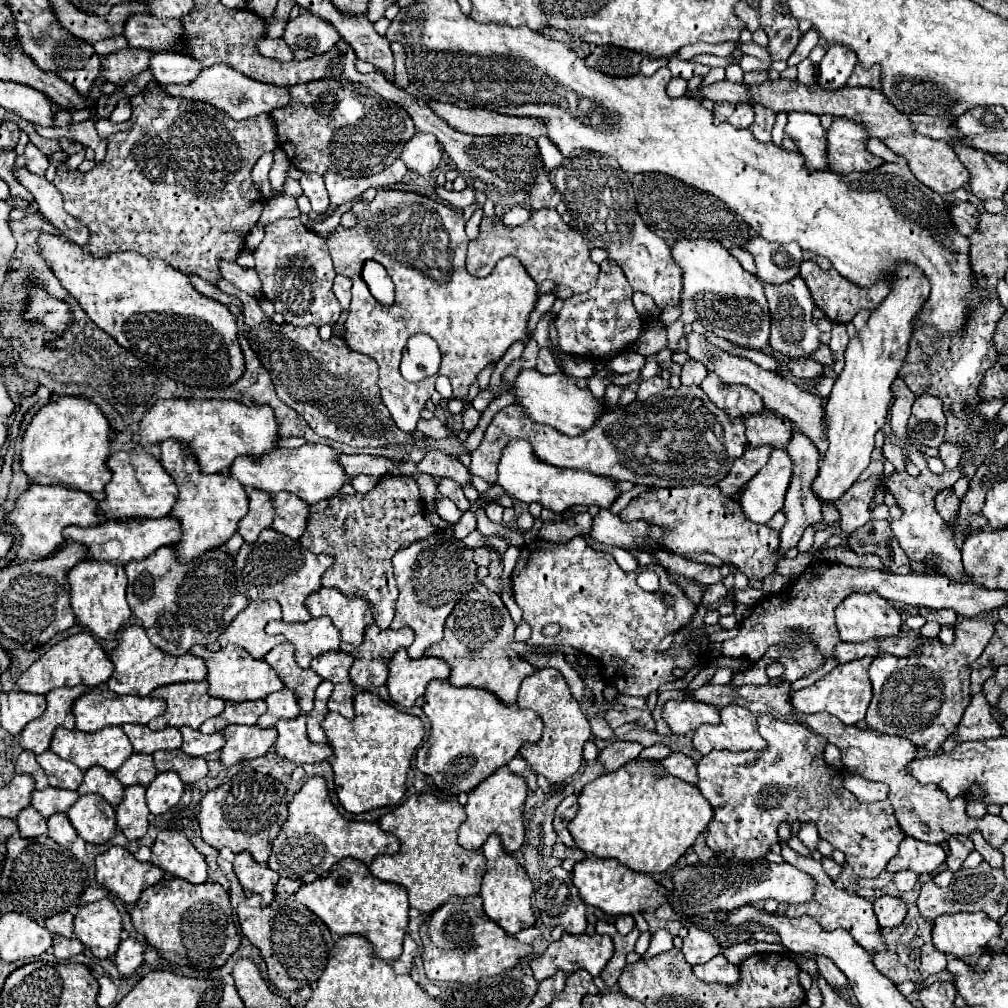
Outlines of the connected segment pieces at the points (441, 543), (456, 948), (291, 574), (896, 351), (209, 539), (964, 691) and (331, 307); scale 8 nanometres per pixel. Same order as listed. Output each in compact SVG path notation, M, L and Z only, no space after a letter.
M439 530L437 536L431 536L423 542L415 542L403 550L399 550L393 556L393 574L399 586L399 598L395 604L395 618L391 628L399 630L409 626L415 632L415 642L409 646L411 658L421 658L425 650L437 642L443 640L443 626L447 616L451 614L453 606L473 588L477 578L477 564L473 562L473 550L451 550L451 538L445 534L445 530Z
M481 896L449 898L441 908L437 908L429 920L419 928L423 942L423 966L429 980L437 982L461 982L475 984L481 978L497 976L507 968L513 968L519 958L533 952L529 944L521 944L517 938L509 936L501 926L497 926L483 912Z
M273 528L261 532L255 544L243 544L235 556L235 580L237 592L247 600L277 600L283 608L285 622L307 622L309 610L305 608L305 598L321 588L323 572L333 564L333 558L325 554L313 554L301 548L297 542L285 540Z
M897 262L895 282L889 296L871 312L865 328L849 340L845 350L845 368L837 376L829 402L825 406L829 424L829 450L825 452L825 458L821 462L819 476L811 486L817 498L835 502L869 466L869 458L875 448L873 436L887 420L887 410L891 404L891 384L903 366L909 350L909 340L915 332L913 320L919 316L925 300L929 298L929 292L931 286L925 274L921 274L915 264Z
M165 440L161 444L161 464L171 474L179 490L177 502L173 504L169 516L179 520L181 524L181 542L173 544L173 548L177 550L177 560L181 564L187 564L189 560L205 554L207 550L219 548L237 532L239 520L249 510L249 500L243 486L229 474L201 474L193 454L189 454L189 450L185 450L183 444L179 444L177 440Z
M963 618L955 624L955 640L951 646L945 646L939 638L919 636L917 640L921 642L921 646L909 658L897 658L893 654L881 654L873 658L873 664L869 668L869 678L873 684L873 700L867 708L867 718L865 718L867 726L883 734L895 734L895 736L907 738L917 748L925 748L931 752L939 750L941 744L947 740L947 736L957 728L965 708L969 706L969 700L971 700L969 664L981 656L991 636L993 636L991 618Z
M277 220L265 226L265 238L253 252L255 270L263 282L263 294L273 302L275 312L283 314L293 326L333 326L339 320L341 306L331 286L335 278L333 260L325 238L301 224L301 220Z

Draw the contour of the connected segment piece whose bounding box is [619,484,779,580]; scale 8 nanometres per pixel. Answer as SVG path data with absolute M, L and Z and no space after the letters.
M687 486L687 488L655 488L651 492L645 492L637 498L633 498L625 510L619 512L621 520L645 520L649 526L663 528L663 534L659 538L659 548L669 550L675 554L689 554L689 552L709 552L721 558L725 564L735 564L741 574L745 574L749 580L763 580L767 574L775 571L777 559L775 552L779 548L779 531L767 528L765 524L749 522L745 512L741 512L739 502L735 502L729 496L723 496L719 486Z

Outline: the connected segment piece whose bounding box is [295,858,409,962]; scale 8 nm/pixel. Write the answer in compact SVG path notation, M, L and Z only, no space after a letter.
M353 858L339 860L325 878L301 886L295 898L317 914L333 934L359 934L367 938L375 950L375 956L387 962L395 962L401 956L401 946L409 924L407 892L403 886L377 880L363 862Z

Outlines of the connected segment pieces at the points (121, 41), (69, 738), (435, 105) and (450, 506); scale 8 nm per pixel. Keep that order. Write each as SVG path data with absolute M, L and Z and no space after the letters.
M113 36L109 40L101 40L101 42L93 44L93 48L95 48L95 52L99 56L105 56L105 54L113 54L113 52L117 52L121 48L129 48L129 44L127 44L125 36Z
M109 726L109 728L103 728L103 730L93 732L93 734L85 734L85 732L79 732L79 730L57 728L55 734L53 734L49 750L55 752L59 758L65 758L65 760L73 762L83 772L91 766L103 766L107 772L117 772L121 768L121 764L129 758L129 754L133 754L131 742L127 740L125 732L119 726Z
M429 102L429 106L451 128L465 134L477 134L477 136L525 134L531 138L539 138L539 132L541 132L541 120L529 120L529 116L521 120L519 116L501 116L499 112L479 110L479 108L463 110L459 106L441 104L441 102Z
M437 490L437 496L435 496L435 502L437 502L437 514L439 514L441 520L445 520L449 524L455 524L461 518L461 512L457 510L457 506L449 498L441 496L439 490Z

